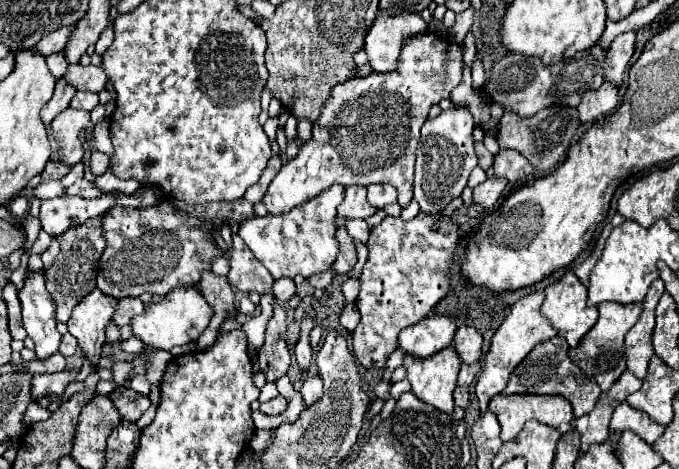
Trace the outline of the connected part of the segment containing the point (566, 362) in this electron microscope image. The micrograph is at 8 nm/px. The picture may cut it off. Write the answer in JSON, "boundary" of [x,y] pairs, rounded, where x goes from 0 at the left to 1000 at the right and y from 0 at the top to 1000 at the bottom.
{"boundary":[[[816,716],[804,729],[795,729],[763,780],[760,789],[751,797],[748,823],[736,836],[739,844],[751,844],[751,840],[822,840],[831,844],[834,853],[842,857],[845,870],[845,887],[860,887],[866,883],[881,844],[884,844],[884,823],[878,819],[878,810],[860,802],[860,793],[854,793],[854,785],[837,763],[837,729],[825,716]]]}

